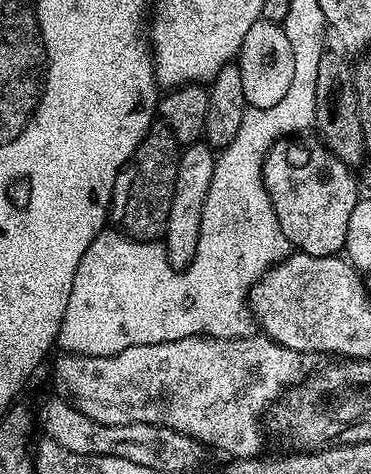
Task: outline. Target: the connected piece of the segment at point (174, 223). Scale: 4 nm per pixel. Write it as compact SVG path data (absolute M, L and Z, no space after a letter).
M204 141L186 146L179 157L177 176L175 177L175 193L171 197L171 213L167 217L163 246L165 256L174 271L183 271L193 264L195 253L199 249L199 225L203 217L205 204L209 202L209 186L211 173L215 173L217 155L214 148Z

